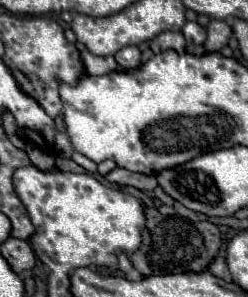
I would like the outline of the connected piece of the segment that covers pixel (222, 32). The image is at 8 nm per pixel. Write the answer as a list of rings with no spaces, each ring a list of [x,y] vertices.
[[[212,19],[210,25],[208,25],[208,37],[206,37],[206,51],[218,51],[222,49],[228,39],[232,37],[232,29],[226,21],[220,21],[220,19]]]

